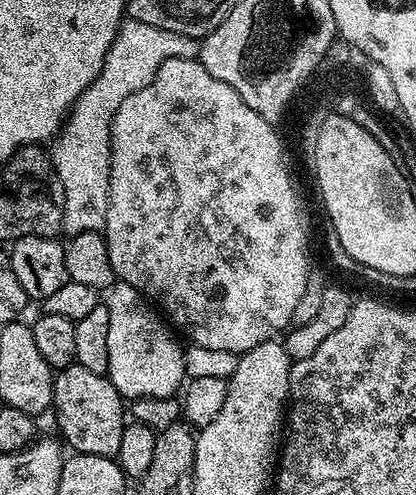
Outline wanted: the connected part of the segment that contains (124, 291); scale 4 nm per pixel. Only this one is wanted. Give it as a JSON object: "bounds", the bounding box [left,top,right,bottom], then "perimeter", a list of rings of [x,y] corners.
{"bounds":[106,280,186,400],"perimeter":[[[119,280],[107,290],[106,305],[110,312],[110,341],[106,344],[106,348],[110,348],[107,376],[114,388],[118,388],[121,398],[139,400],[179,395],[186,382],[185,347],[180,346],[179,340],[172,335],[173,327],[153,309],[149,299],[130,284]]]}

